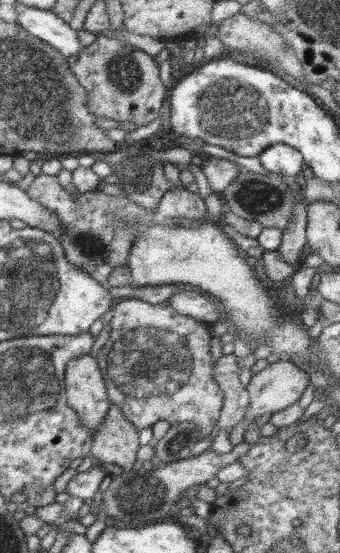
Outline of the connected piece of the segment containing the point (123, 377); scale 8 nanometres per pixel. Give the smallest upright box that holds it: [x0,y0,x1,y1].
[95,298,224,438]

